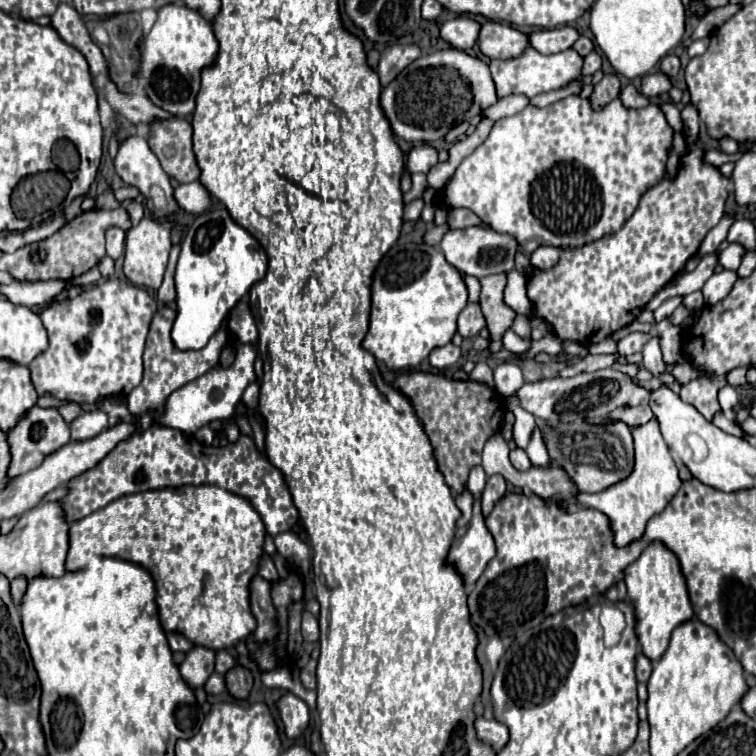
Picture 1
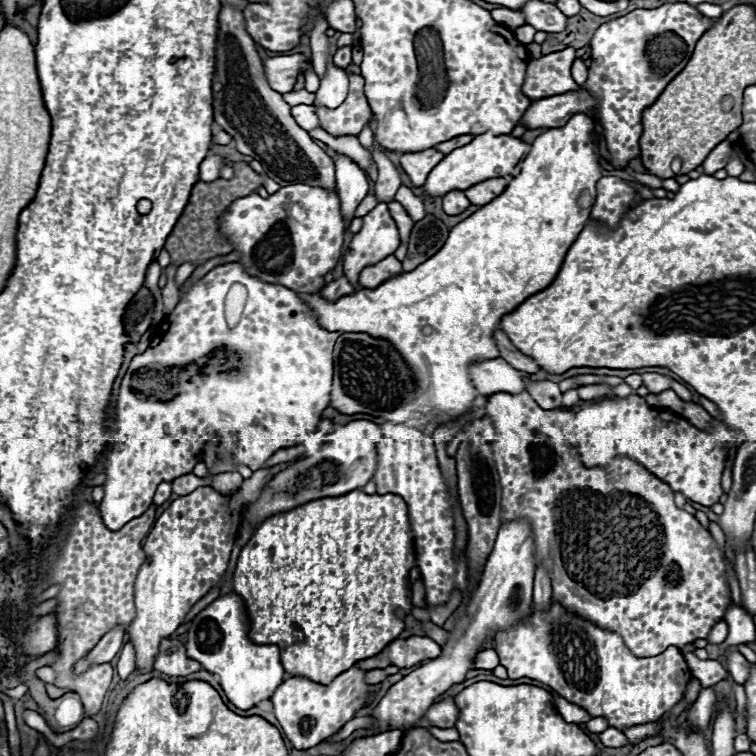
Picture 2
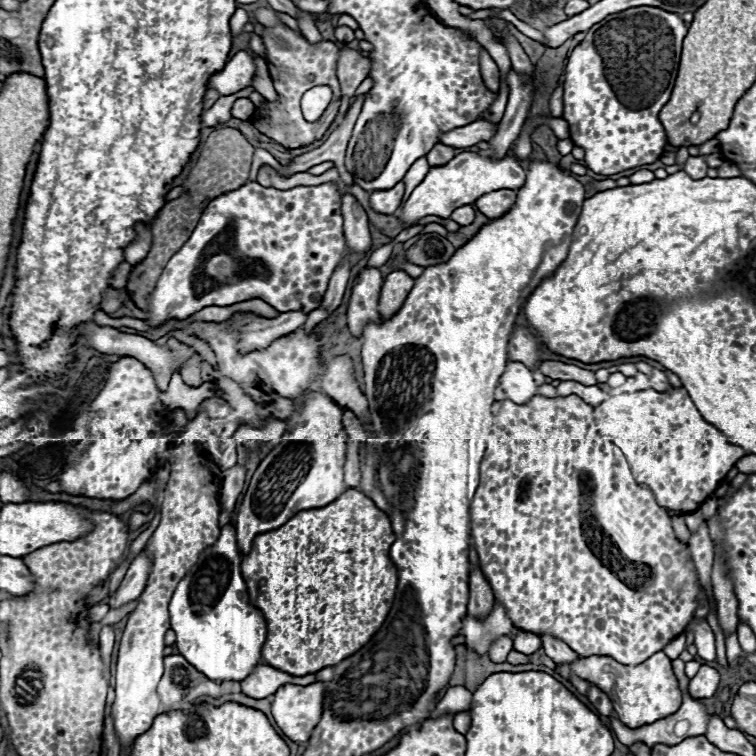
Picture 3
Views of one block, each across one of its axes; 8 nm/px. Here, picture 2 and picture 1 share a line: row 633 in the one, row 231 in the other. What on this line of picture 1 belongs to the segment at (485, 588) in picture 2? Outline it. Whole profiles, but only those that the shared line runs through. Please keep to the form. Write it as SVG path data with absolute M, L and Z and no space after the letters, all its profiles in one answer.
M472 226L464 230L450 230L444 234L440 248L446 260L468 276L488 276L488 274L508 274L514 268L514 256L518 252L518 242L510 234L500 234L488 226Z

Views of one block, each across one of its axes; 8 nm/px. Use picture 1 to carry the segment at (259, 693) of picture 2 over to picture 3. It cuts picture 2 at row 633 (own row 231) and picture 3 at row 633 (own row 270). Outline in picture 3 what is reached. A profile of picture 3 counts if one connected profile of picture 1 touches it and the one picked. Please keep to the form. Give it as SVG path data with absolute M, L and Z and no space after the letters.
M226 524L220 538L200 554L200 562L178 582L170 600L176 648L210 680L244 680L262 660L260 650L266 640L266 622L262 612L248 600L240 564L236 530Z

